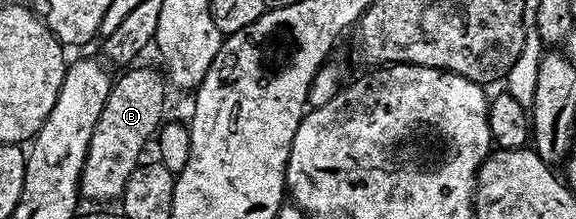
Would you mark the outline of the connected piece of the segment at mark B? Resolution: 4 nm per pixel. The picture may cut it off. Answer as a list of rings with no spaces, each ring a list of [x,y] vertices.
[[[139,66],[125,69],[121,73],[124,75],[113,81],[112,90],[102,108],[102,116],[98,116],[98,124],[90,136],[90,148],[86,152],[80,177],[80,192],[85,199],[93,198],[96,202],[119,199],[126,188],[126,180],[130,180],[130,172],[141,165],[140,153],[143,152],[144,145],[153,141],[162,125],[165,117],[165,75],[159,69],[156,71],[148,66]]]

